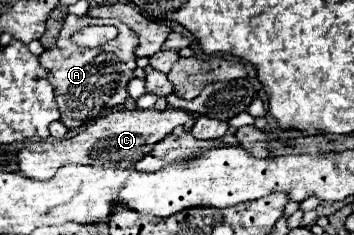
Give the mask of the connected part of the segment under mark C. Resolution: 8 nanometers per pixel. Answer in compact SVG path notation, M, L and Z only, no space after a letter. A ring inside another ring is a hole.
M176 108L158 110L112 110L110 113L98 117L90 126L76 134L74 138L60 140L56 144L50 142L32 142L18 152L18 174L34 180L48 180L56 174L60 166L66 164L92 164L104 168L130 168L134 162L150 154L152 146L170 134L176 126L186 124L192 120L192 114Z

